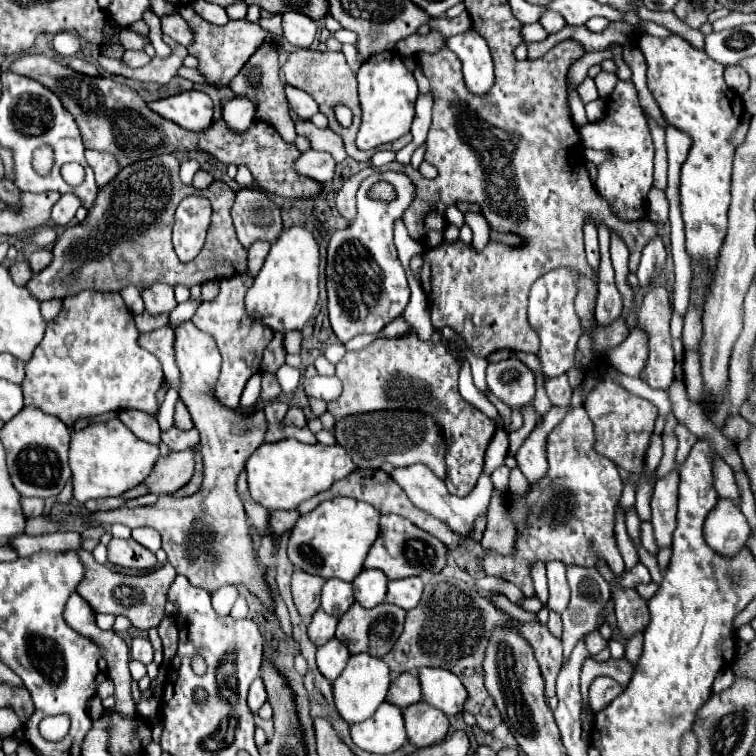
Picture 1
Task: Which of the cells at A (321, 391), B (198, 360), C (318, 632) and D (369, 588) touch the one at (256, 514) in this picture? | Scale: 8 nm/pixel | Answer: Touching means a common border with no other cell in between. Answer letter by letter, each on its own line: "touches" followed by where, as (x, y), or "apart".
A: apart
B: touches (241, 499)
C: apart
D: apart

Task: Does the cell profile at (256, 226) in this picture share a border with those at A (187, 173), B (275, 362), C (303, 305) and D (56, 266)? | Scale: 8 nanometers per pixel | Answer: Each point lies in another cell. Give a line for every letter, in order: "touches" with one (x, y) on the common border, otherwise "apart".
A: apart
B: apart
C: touches (277, 237)
D: touches (234, 226)

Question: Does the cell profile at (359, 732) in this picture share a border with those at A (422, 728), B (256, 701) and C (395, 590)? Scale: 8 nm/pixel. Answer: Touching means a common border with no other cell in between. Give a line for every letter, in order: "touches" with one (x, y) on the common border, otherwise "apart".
A: touches (404, 725)
B: apart
C: apart

